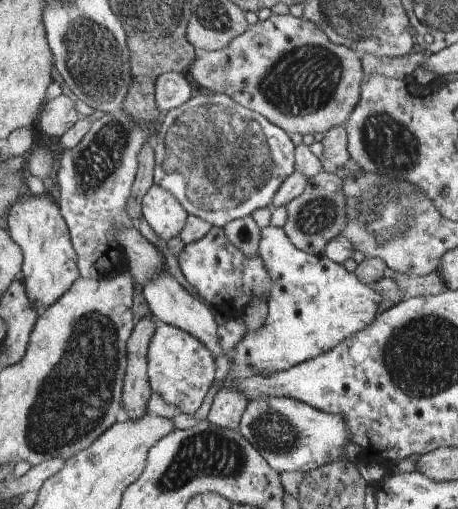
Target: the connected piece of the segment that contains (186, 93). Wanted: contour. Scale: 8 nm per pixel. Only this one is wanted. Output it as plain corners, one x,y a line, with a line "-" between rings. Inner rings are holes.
166,73
158,80
155,100
160,107
160,111
165,114
174,108
179,108
192,98
192,85
184,74

